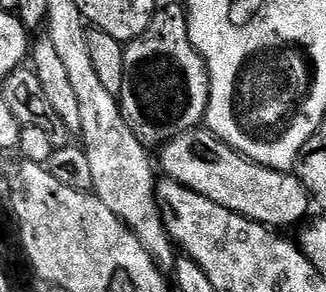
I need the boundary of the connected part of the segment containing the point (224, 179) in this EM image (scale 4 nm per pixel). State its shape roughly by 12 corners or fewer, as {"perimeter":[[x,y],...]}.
{"perimeter":[[207,128],[167,141],[167,180],[260,225],[299,226],[295,172],[254,163]]}

